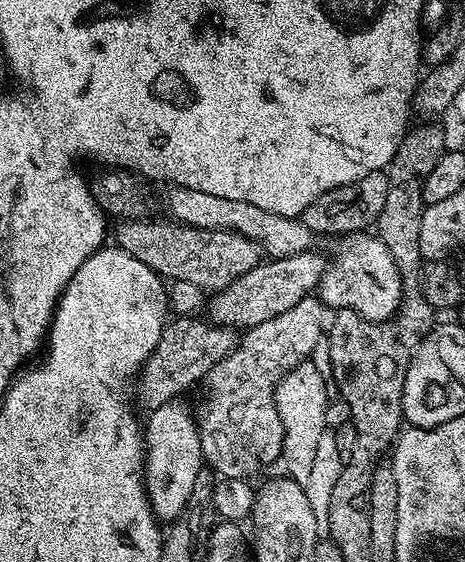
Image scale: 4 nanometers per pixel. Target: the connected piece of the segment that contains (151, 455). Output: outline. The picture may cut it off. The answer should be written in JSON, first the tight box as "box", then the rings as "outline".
{"box":[143,398,203,521],"outline":[[[180,398],[171,400],[169,403],[159,405],[159,409],[148,412],[143,423],[145,437],[145,492],[149,494],[149,503],[153,506],[153,513],[161,521],[178,519],[195,490],[195,481],[203,473],[203,460],[201,446],[199,445],[199,429],[195,418],[194,408],[181,403]]]}

